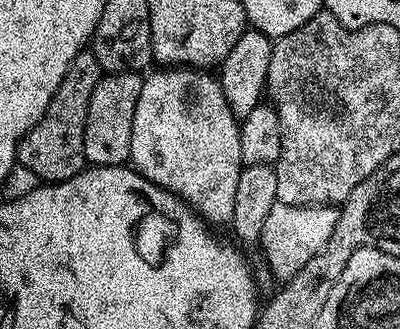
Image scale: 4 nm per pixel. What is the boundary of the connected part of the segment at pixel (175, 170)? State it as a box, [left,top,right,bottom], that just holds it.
[130,67,242,226]

